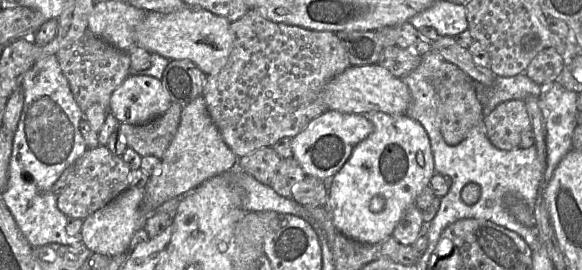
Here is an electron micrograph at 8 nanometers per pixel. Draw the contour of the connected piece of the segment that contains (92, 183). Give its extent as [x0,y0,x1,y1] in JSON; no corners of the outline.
[57,146,131,219]

